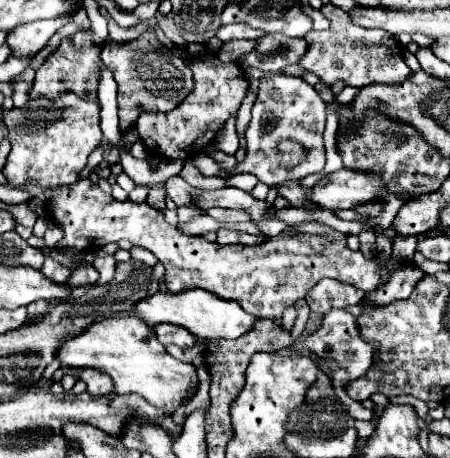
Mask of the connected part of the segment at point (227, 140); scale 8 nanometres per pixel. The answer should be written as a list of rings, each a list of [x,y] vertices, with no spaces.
[[[236,118],[228,120],[228,122],[226,122],[226,128],[220,130],[220,134],[216,136],[216,140],[218,140],[218,144],[220,144],[220,150],[226,152],[226,154],[232,154],[232,156],[234,156],[236,150],[238,150],[238,134],[236,134],[236,130],[234,130],[234,124],[236,124]]]

